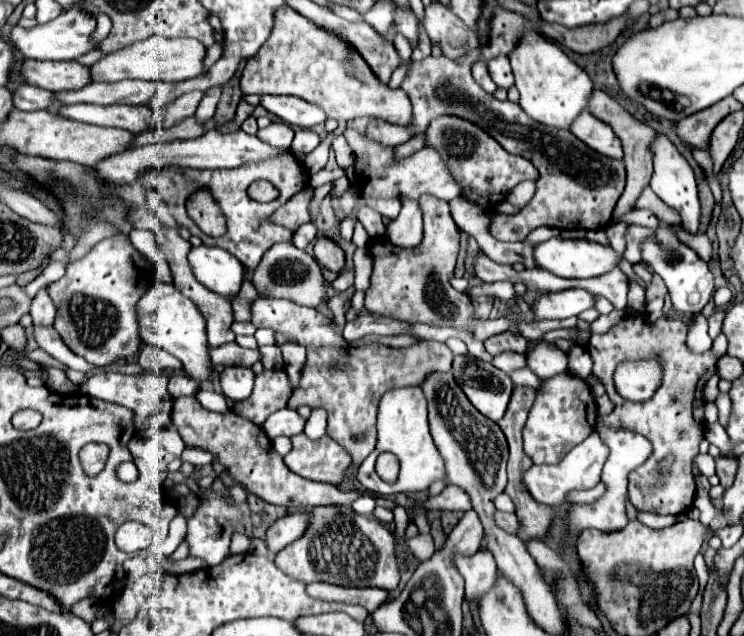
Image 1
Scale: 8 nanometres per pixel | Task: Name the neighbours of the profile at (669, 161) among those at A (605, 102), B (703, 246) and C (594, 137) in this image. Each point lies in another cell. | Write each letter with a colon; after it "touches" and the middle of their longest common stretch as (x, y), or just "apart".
A: touches (653, 156)
B: touches (687, 231)
C: apart

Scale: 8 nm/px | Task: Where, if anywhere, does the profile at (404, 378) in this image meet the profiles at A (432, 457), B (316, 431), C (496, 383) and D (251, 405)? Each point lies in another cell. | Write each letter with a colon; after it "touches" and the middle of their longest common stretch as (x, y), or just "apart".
A: touches (377, 413)
B: touches (327, 413)
C: touches (451, 363)
D: touches (288, 398)

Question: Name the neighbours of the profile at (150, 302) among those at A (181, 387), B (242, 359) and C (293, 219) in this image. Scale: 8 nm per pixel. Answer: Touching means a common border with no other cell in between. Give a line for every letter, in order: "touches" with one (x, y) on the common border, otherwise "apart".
A: touches (191, 378)
B: touches (210, 357)
C: apart

